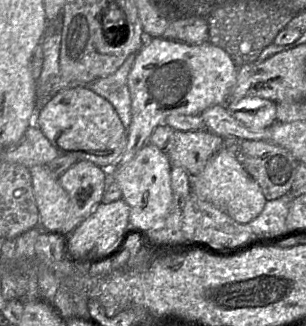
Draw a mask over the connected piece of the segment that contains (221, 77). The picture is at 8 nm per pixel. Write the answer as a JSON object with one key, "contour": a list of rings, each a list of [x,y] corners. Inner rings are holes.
{"contour":[[[154,37],[137,53],[127,78],[127,85],[131,96],[132,119],[127,130],[127,145],[115,163],[114,168],[121,168],[131,161],[137,153],[149,142],[153,130],[170,115],[201,114],[213,105],[226,105],[230,93],[236,84],[238,66],[229,54],[218,46],[209,42],[202,44],[188,44],[178,40]]]}

